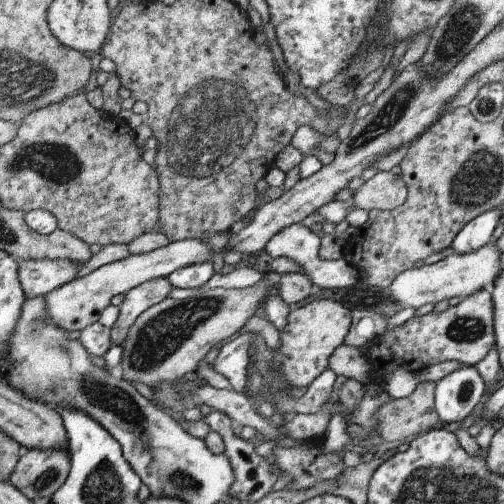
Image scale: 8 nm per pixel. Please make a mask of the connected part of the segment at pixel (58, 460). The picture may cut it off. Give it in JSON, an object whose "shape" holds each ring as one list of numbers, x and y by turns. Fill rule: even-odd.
{"shape":[[29,447,21,450,7,481,30,501,49,498,63,484,69,469,68,452]]}

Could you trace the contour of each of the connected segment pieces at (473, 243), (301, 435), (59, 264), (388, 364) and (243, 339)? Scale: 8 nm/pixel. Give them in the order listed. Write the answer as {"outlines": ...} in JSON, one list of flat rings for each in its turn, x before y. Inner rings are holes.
{"outlines":[[[502,206,477,215,461,228,449,246,453,252,461,254,476,251,480,246,491,241,494,228,498,225]],[[337,375,327,400,321,404,321,408,317,412,311,414,296,412,292,420,285,423,279,429,279,432,281,431,293,440,305,440,321,436,328,423,331,406,338,400,337,391,346,380,348,380,346,376]],[[71,259,38,261,16,260,18,279,23,294,27,296,45,295,53,289,63,286,77,276,79,265]],[[481,289,443,312,427,313,413,317,398,329,384,332,366,349,363,356,370,366,372,380,390,373,390,368,401,366,410,373,430,367,435,363,457,361,461,365,474,366,494,347,492,298]],[[241,331,240,334,223,342,218,346,217,357,211,367,215,372,227,378,231,384,231,390,241,393,243,386,247,384,250,361,249,347,255,336,253,331]]]}

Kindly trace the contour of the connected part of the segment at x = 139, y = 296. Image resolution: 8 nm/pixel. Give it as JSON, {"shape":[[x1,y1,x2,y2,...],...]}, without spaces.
{"shape":[[157,277,146,280,124,293,123,302,118,306,118,316,110,328,110,346,113,343,121,345,126,339,126,330,129,328,129,325,133,324,133,321,137,316,139,316,139,314,141,314,146,308,166,299,169,292,171,292,171,287,172,286,170,285,167,277]]}

